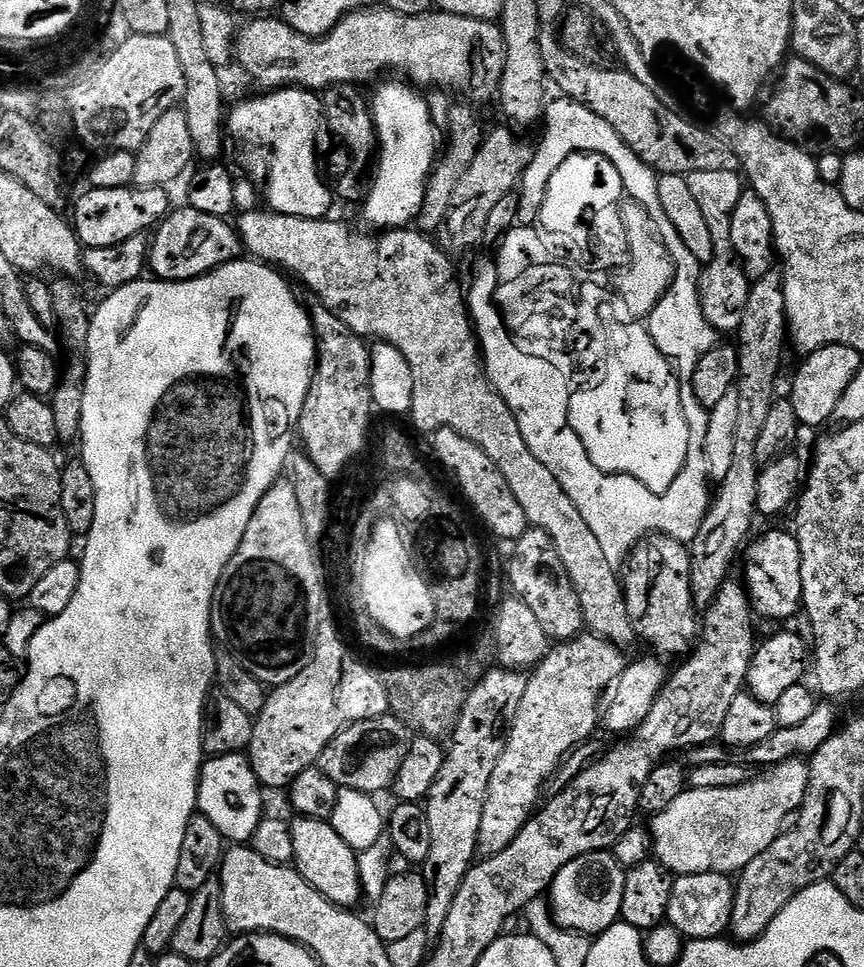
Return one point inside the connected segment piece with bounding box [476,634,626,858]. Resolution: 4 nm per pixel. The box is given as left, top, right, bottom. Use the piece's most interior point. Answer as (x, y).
(561, 707)

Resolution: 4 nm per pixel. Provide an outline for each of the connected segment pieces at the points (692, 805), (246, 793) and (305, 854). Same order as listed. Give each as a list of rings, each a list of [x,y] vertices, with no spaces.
[[[800,758],[787,760],[760,775],[733,788],[702,790],[689,787],[673,804],[666,806],[666,810],[651,817],[652,851],[661,866],[676,876],[707,872],[736,874],[741,868],[754,862],[754,858],[758,858],[758,854],[762,854],[762,850],[766,850],[770,842],[779,838],[782,818],[786,818],[786,814],[791,812],[799,812],[808,789],[808,764]]]
[[[235,752],[225,756],[208,756],[200,766],[200,782],[196,785],[196,806],[199,815],[210,818],[214,826],[218,829],[218,834],[222,834],[225,841],[231,842],[236,846],[244,846],[251,841],[261,820],[265,819],[264,812],[265,789],[260,783],[260,779],[254,774],[252,764],[247,755]]]
[[[300,816],[291,821],[291,826],[294,838],[292,864],[300,871],[299,879],[338,907],[355,909],[356,903],[362,900],[358,852],[342,840],[329,821]]]

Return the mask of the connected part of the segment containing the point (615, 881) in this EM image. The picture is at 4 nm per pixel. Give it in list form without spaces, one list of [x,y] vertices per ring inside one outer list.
[[[611,851],[591,852],[582,854],[582,858],[574,858],[574,862],[558,870],[552,883],[552,917],[571,932],[583,932],[589,938],[599,936],[620,920],[622,890],[626,886],[625,871]]]

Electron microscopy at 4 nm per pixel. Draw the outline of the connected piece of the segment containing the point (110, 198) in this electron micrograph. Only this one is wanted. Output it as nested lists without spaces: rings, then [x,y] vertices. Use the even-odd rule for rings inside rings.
[[[89,187],[87,191],[88,193],[77,202],[72,216],[70,215],[71,223],[76,229],[76,237],[84,248],[118,246],[118,242],[126,242],[126,238],[151,233],[170,211],[167,187]]]

